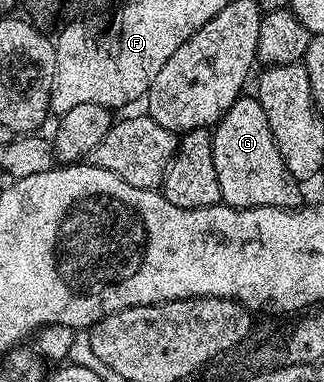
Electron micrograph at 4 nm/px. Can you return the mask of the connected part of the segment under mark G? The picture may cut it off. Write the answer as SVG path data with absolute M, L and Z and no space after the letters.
M239 97L212 128L212 161L216 165L216 181L220 181L222 203L228 207L288 207L295 208L303 202L299 180L288 173L284 157L272 137L268 117L256 97Z

